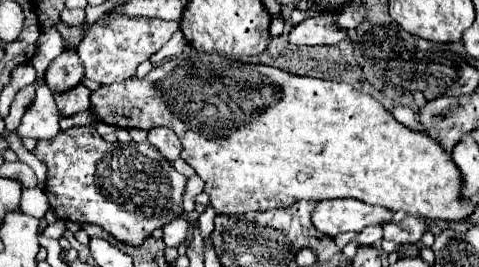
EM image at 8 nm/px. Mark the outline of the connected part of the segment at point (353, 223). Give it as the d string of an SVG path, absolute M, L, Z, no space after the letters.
M323 200L313 210L311 218L319 232L337 236L341 232L361 232L371 224L391 222L393 212L359 200Z

